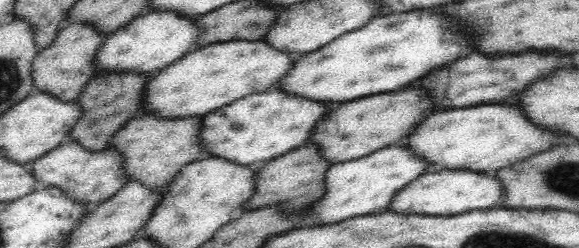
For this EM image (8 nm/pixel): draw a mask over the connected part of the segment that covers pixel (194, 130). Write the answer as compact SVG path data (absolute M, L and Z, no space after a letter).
M147 110L127 122L113 135L113 141L109 143L109 146L115 146L117 150L123 152L127 181L137 178L149 188L167 191L171 181L185 167L185 164L206 155L205 144L199 138L203 119L204 117L199 115L191 115L183 119L168 119L156 115L153 110Z

